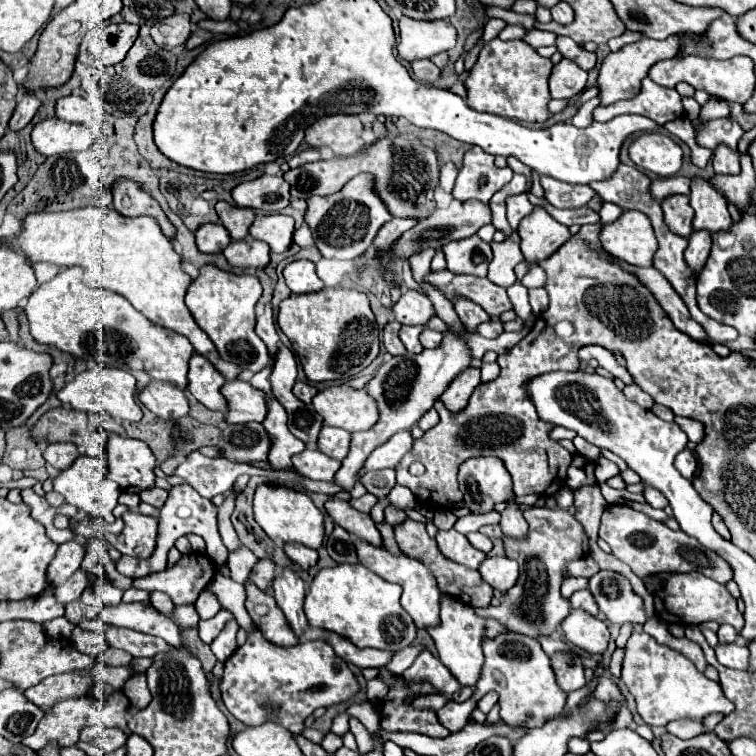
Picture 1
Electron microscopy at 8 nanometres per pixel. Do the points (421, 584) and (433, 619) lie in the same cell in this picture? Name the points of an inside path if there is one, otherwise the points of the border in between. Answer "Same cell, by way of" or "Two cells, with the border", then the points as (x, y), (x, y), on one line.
Same cell, by way of (422, 602)

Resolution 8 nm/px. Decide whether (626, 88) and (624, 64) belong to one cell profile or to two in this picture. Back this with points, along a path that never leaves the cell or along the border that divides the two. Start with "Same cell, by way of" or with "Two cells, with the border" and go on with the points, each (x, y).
Same cell, by way of (624, 76)

